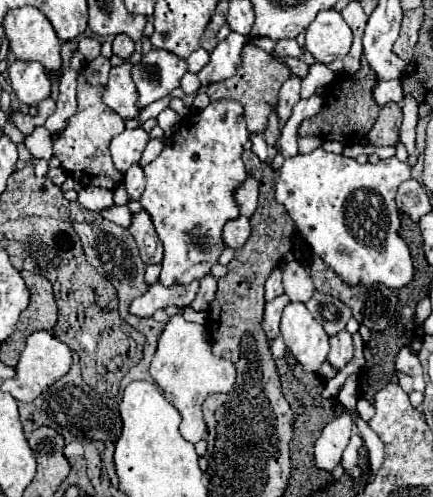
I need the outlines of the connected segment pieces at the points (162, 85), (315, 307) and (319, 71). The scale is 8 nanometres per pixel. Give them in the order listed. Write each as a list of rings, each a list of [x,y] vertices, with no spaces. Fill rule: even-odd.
[[[153,49],[143,55],[141,63],[133,67],[133,81],[139,91],[139,107],[147,107],[149,103],[169,95],[183,73],[187,71],[187,63],[171,51]]]
[[[315,293],[305,303],[305,307],[323,325],[323,329],[325,329],[325,333],[329,337],[337,335],[339,331],[343,331],[345,325],[347,325],[347,321],[351,319],[351,309],[343,301],[339,301],[337,297],[333,297],[333,295]]]
[[[315,63],[315,67],[309,67],[309,73],[305,79],[301,79],[301,97],[311,97],[319,87],[329,85],[329,81],[335,79],[335,73],[325,63]]]

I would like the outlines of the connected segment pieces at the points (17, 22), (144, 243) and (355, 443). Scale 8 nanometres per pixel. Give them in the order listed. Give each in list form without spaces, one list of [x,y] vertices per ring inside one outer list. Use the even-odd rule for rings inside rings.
[[[19,7],[19,9],[11,9],[7,11],[5,19],[3,19],[3,29],[5,29],[5,37],[11,45],[11,51],[17,55],[17,59],[21,61],[39,61],[45,65],[45,69],[49,69],[52,86],[50,97],[56,101],[59,95],[60,76],[57,75],[57,69],[61,67],[61,39],[55,35],[53,25],[49,23],[49,19],[37,9],[37,7]]]
[[[141,209],[139,213],[133,213],[131,217],[131,225],[129,225],[129,233],[135,237],[141,257],[147,265],[151,263],[161,263],[163,259],[163,245],[155,233],[153,221],[149,217],[149,213],[145,209]]]
[[[355,433],[353,437],[351,437],[351,441],[349,441],[349,445],[347,445],[347,449],[343,451],[343,467],[345,467],[345,473],[349,475],[349,477],[359,477],[359,467],[357,467],[357,463],[359,463],[359,447],[363,445],[363,437],[359,435],[359,433]]]

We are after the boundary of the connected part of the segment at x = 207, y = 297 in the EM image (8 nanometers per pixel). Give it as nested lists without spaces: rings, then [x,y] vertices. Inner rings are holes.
[[[211,275],[203,277],[199,293],[197,293],[195,301],[191,303],[191,307],[197,309],[197,311],[207,311],[209,305],[211,305],[211,301],[213,301],[213,297],[215,297],[215,291],[217,291],[217,279],[211,277]]]

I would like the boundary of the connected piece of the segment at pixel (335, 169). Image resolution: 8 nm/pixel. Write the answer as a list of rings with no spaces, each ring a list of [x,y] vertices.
[[[315,149],[311,155],[295,155],[285,159],[279,181],[275,185],[275,199],[281,203],[293,223],[297,225],[301,237],[311,245],[313,253],[321,257],[329,269],[333,269],[347,285],[373,285],[383,283],[389,289],[401,289],[413,281],[413,259],[407,243],[401,239],[401,217],[395,205],[397,189],[403,181],[411,179],[409,163],[397,157],[381,159],[379,163],[359,165],[355,159],[327,153],[325,149]]]

